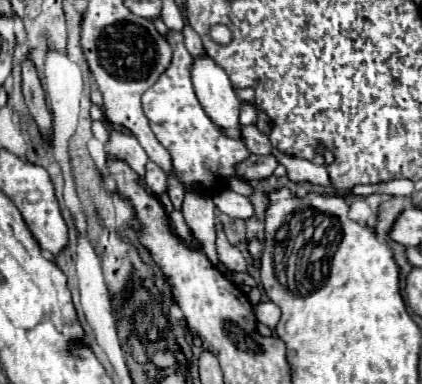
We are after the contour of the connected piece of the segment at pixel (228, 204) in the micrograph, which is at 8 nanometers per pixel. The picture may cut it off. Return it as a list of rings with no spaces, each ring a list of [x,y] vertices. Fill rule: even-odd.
[[[223,190],[223,192],[215,194],[213,202],[223,214],[227,214],[231,218],[247,220],[247,218],[251,218],[255,214],[251,200],[241,196],[241,194],[237,194],[237,192],[233,192],[233,190]]]

